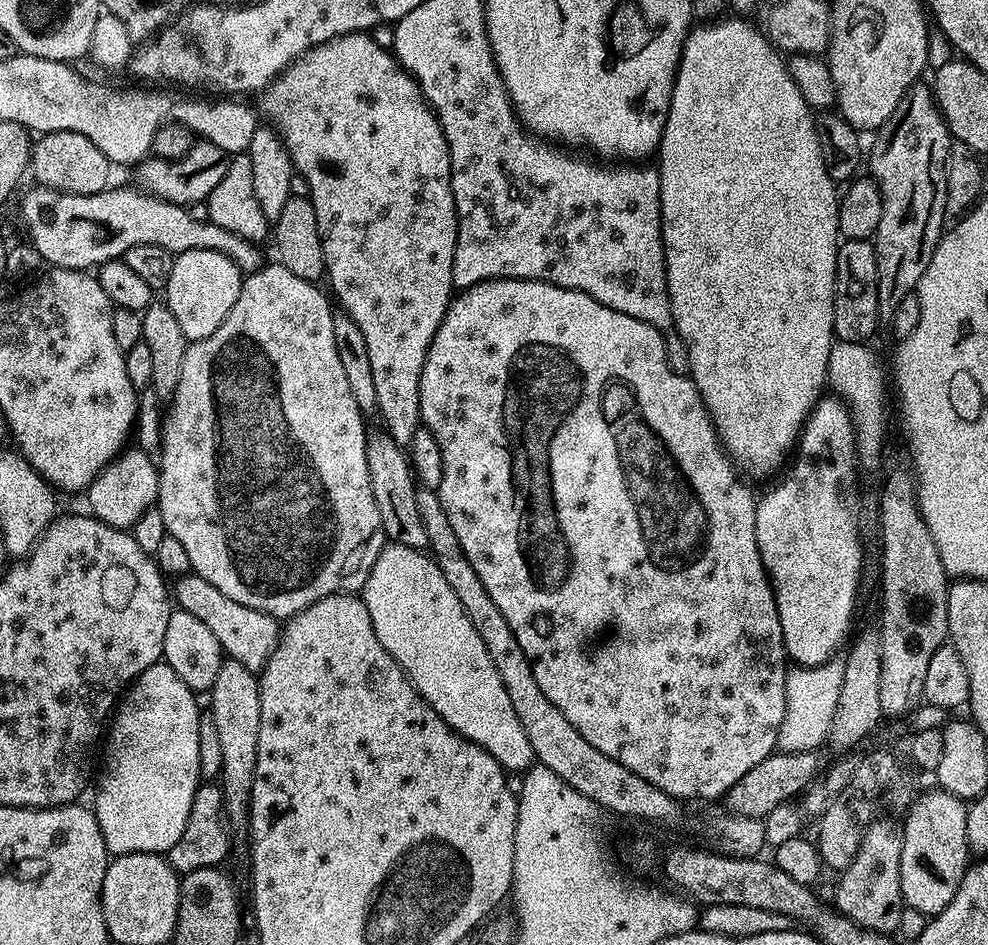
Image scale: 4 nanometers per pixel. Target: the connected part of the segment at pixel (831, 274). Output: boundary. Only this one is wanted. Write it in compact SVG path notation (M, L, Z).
M731 18L725 24L720 22L704 22L697 30L689 31L684 40L684 49L680 55L680 65L676 71L676 81L672 87L672 97L668 107L668 117L664 133L660 139L658 157L658 171L660 173L660 225L662 226L662 238L664 239L664 265L666 266L666 282L668 283L668 297L670 298L670 310L672 311L672 326L678 335L684 340L688 351L688 372L690 379L704 398L704 405L716 423L717 433L723 443L724 451L732 457L733 461L745 464L752 472L772 472L780 464L780 456L797 445L798 433L804 427L805 419L812 413L814 402L821 399L820 383L823 385L828 378L828 349L830 347L830 330L834 326L834 286L836 285L836 249L838 247L838 229L836 227L836 210L838 207L838 188L835 183L830 182L828 167L820 155L820 140L814 134L814 116L811 111L806 110L802 90L794 86L794 82L788 75L787 63L780 64L779 55L772 56L774 45L767 39L763 31L756 32L752 22L741 22L739 19Z

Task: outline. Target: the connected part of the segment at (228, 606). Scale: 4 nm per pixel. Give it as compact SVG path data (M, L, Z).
M185 574L179 577L175 584L175 607L186 614L194 614L194 618L202 621L213 632L214 638L218 638L220 648L227 659L242 662L242 666L255 673L259 673L266 666L270 654L274 654L276 644L280 640L282 628L277 617L262 610L254 610L250 606L242 606L242 602L234 602L234 598L226 598L222 590L210 586L206 578L195 574Z

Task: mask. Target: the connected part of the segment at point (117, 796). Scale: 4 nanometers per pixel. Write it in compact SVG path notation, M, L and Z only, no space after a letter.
M161 662L150 666L146 670L142 670L142 674L132 681L127 691L123 693L122 699L117 703L114 709L114 715L110 720L110 731L106 736L108 753L105 756L103 753L102 756L104 769L101 772L99 769L98 772L100 785L96 788L96 804L94 803L94 811L98 818L98 826L102 830L102 838L106 842L109 853L113 857L134 854L135 852L166 854L174 846L174 842L178 842L178 838L182 838L182 830L186 830L186 818L190 818L190 806L194 802L194 794L202 783L200 763L198 762L198 722L202 715L202 709L196 705L196 700L198 700L197 693L188 688L186 682L182 682L182 678L178 678L178 674L174 674L174 670L169 664Z

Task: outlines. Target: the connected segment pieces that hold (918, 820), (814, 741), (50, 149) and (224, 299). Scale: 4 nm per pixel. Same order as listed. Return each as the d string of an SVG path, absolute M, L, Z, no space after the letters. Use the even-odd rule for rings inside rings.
M943 790L924 792L916 809L902 823L902 860L900 882L904 903L925 918L936 916L958 890L964 873L970 867L966 842L968 804Z
M833 658L813 668L789 667L786 678L786 716L778 730L780 752L815 752L827 741L834 722L838 694L842 694L843 659Z
M45 132L32 145L30 176L42 188L83 196L98 194L109 187L108 168L110 169L110 161L106 154L102 154L102 150L98 150L98 146L94 146L94 142L90 142L90 138L80 132Z
M188 250L176 256L164 300L190 342L209 337L221 325L241 294L243 277L237 264L220 251Z

